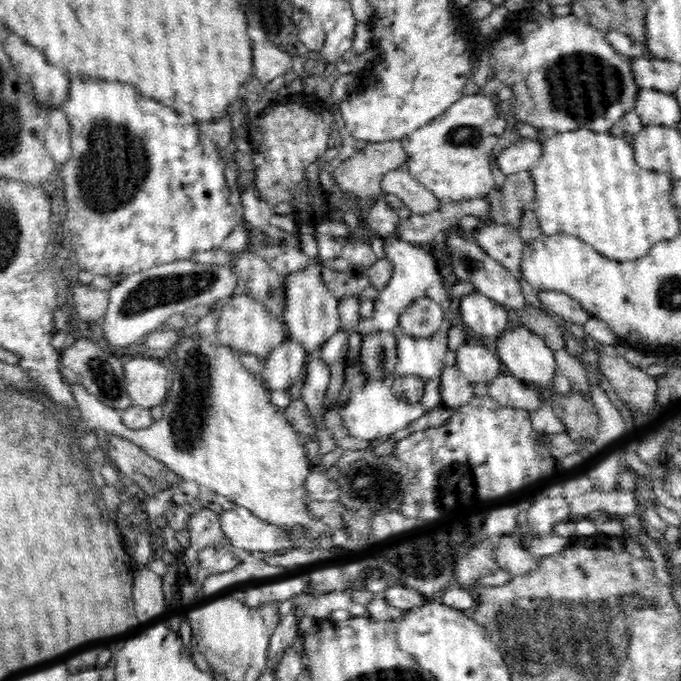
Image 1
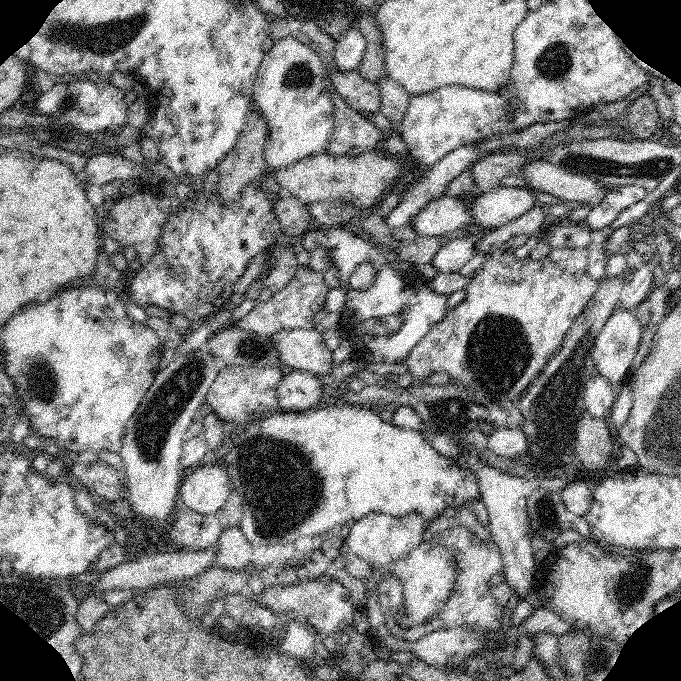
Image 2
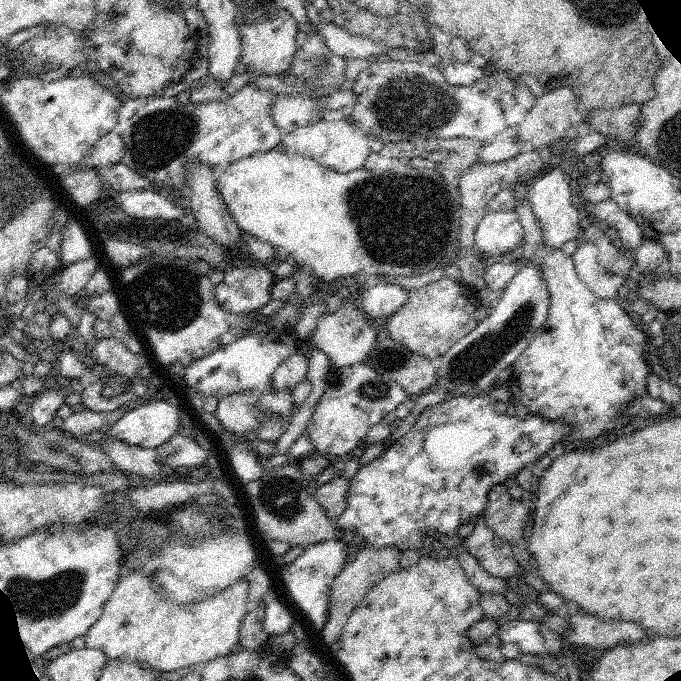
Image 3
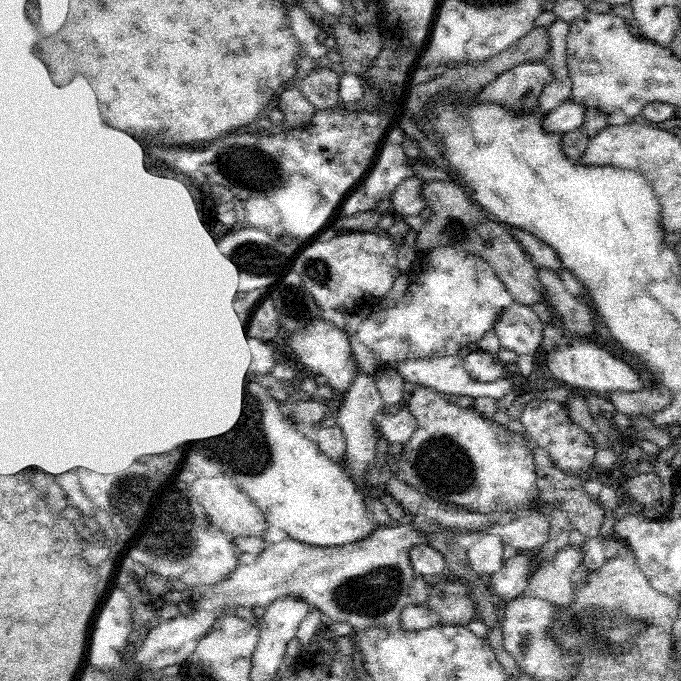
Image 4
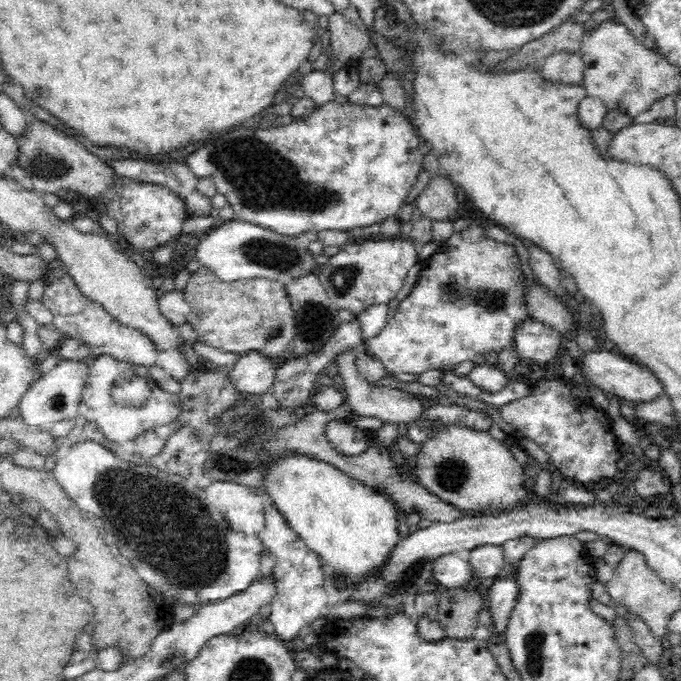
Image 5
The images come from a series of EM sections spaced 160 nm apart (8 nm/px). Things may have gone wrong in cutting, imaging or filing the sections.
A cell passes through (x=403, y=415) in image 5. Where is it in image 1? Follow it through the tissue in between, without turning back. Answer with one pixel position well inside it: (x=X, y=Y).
(x=309, y=312)

